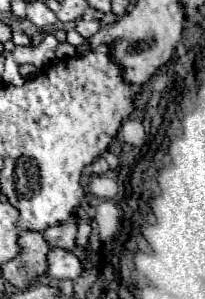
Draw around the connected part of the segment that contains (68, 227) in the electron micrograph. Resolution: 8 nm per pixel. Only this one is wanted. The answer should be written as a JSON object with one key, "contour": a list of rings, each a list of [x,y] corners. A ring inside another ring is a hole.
{"contour":[[[70,221],[66,225],[56,225],[56,227],[48,227],[44,233],[44,241],[48,241],[50,249],[68,249],[72,251],[76,247],[74,239],[76,239],[76,223]]]}

